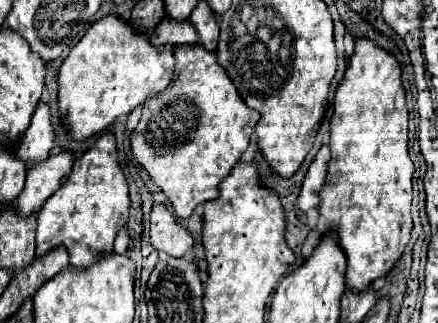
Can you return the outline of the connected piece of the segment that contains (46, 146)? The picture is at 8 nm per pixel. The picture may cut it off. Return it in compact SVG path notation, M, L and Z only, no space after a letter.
M39 102L37 110L31 116L31 124L21 136L17 144L17 156L27 162L27 166L45 160L49 152L53 150L53 126L51 126L51 112L49 112L49 102Z

